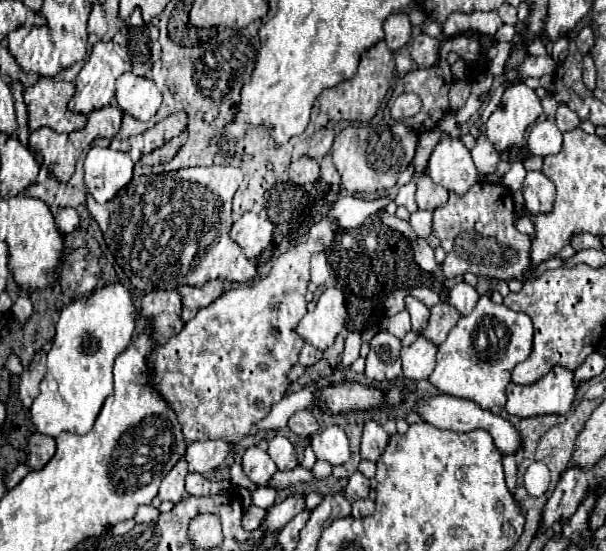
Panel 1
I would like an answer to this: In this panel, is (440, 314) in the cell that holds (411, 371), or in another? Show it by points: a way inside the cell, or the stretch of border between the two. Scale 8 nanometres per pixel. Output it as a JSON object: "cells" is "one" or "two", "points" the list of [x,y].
{"cells":"two","points":[[402,346],[412,345],[415,341],[417,341],[419,337],[426,337],[429,341],[431,341],[431,343],[433,343],[433,345],[438,346]]}

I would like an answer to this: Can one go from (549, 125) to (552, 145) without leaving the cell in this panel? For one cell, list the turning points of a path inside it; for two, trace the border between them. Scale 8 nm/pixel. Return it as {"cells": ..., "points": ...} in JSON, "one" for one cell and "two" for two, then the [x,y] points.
{"cells":"one","points":[[551,135]]}

